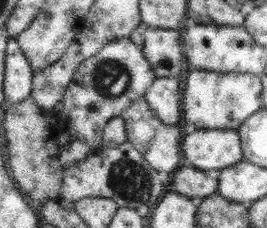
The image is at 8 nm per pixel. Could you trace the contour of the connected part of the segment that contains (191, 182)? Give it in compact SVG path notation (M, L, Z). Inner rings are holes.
M180 166L178 170L172 173L170 181L166 185L166 192L168 191L180 193L180 195L198 202L204 197L217 193L217 176L194 166L184 166L184 169Z

